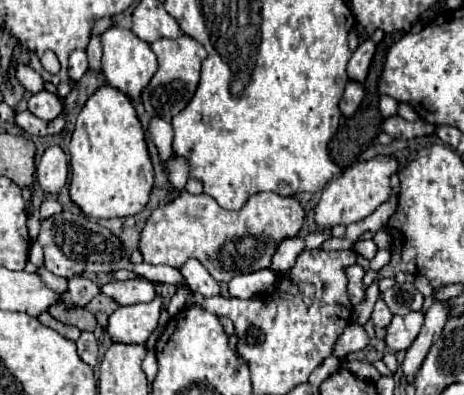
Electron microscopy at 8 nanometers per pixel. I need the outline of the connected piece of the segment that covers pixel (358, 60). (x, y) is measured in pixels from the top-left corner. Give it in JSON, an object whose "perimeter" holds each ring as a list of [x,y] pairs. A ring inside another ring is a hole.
{"perimeter":[[[364,40],[364,42],[356,48],[356,52],[352,54],[352,58],[350,58],[350,62],[348,62],[348,76],[350,76],[352,80],[364,82],[364,78],[366,78],[366,74],[368,74],[368,66],[370,66],[372,56],[374,56],[374,50],[376,50],[376,46],[374,46],[372,40]]]}

